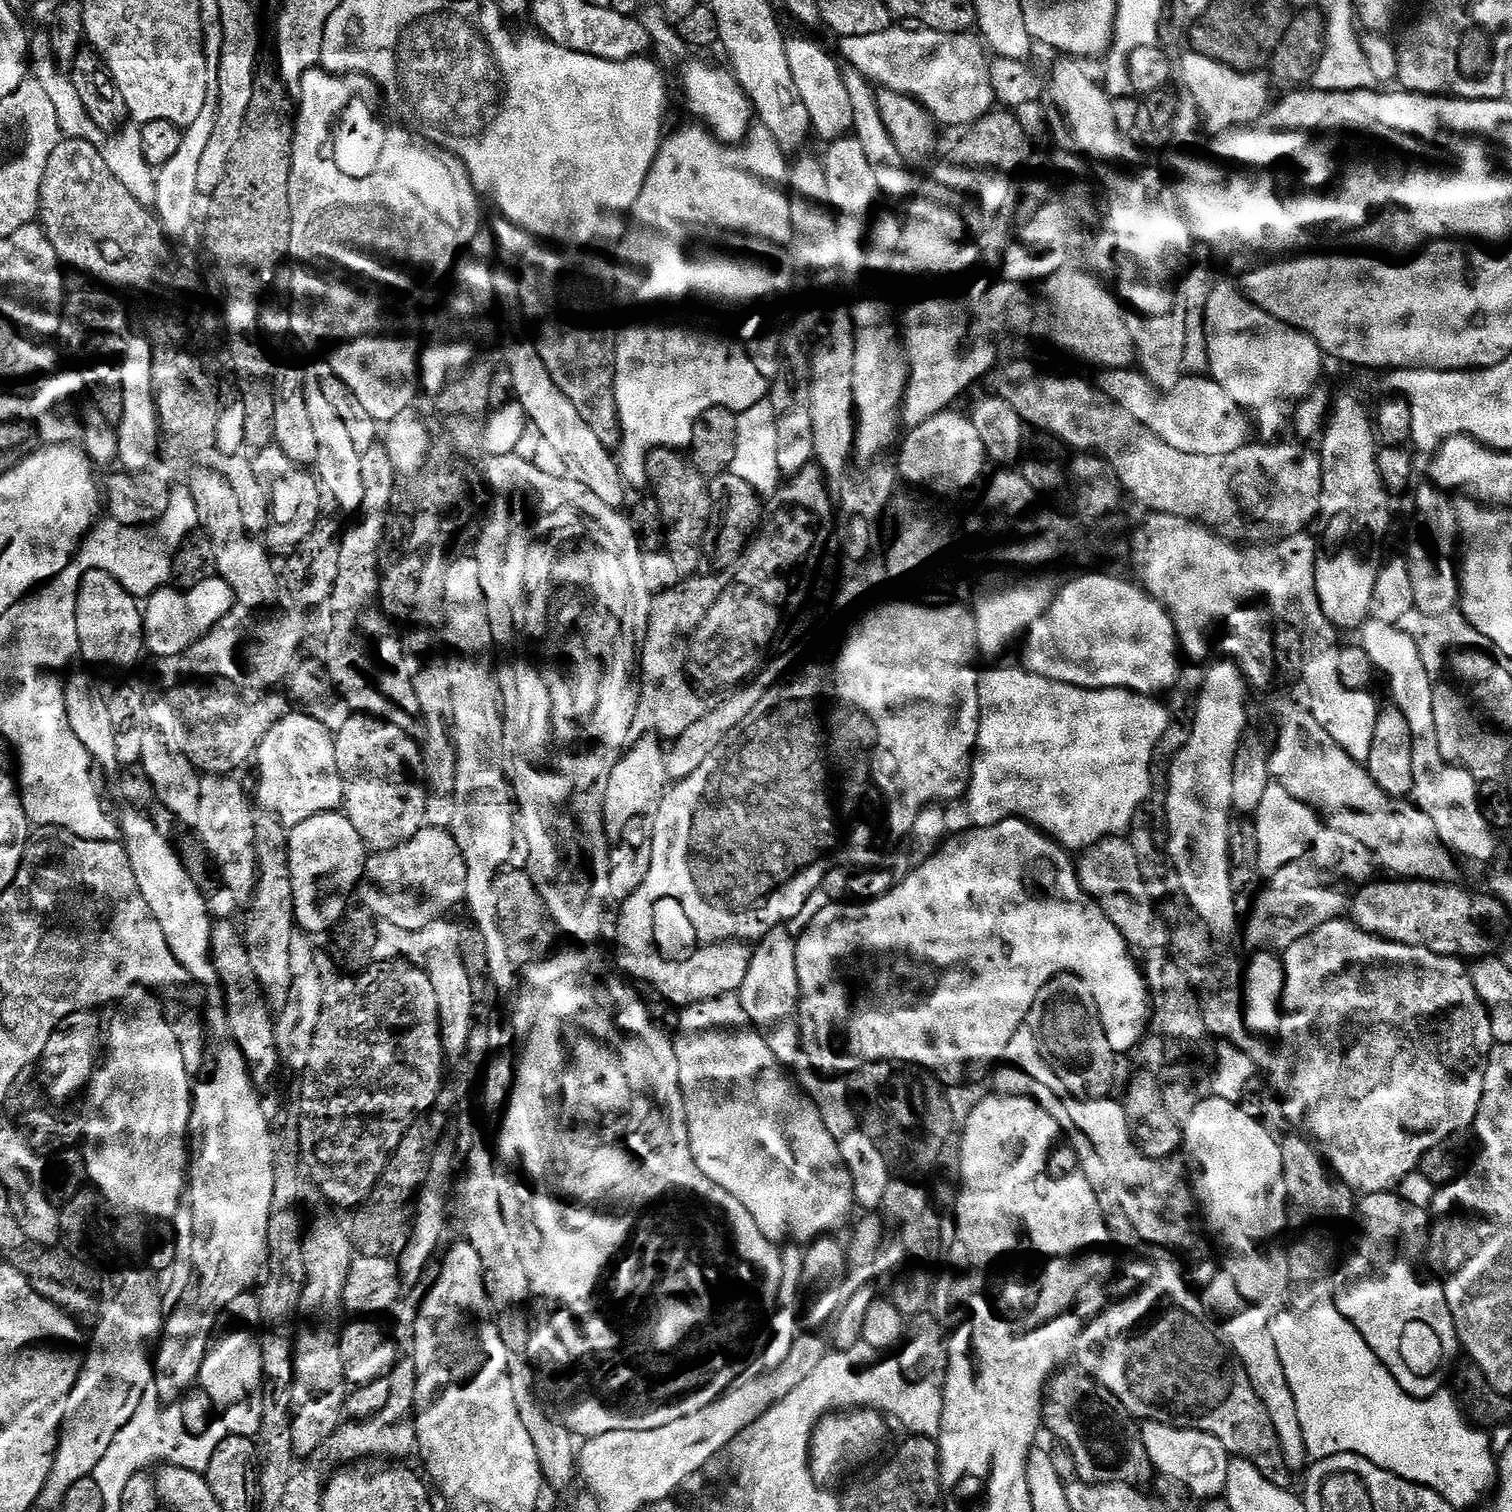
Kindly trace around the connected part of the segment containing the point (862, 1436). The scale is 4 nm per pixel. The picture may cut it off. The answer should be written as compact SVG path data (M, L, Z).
M854 1408L838 1411L831 1416L823 1416L812 1431L812 1447L808 1465L812 1476L821 1486L836 1486L843 1476L851 1474L855 1468L868 1464L888 1444L888 1424L880 1412L874 1408Z

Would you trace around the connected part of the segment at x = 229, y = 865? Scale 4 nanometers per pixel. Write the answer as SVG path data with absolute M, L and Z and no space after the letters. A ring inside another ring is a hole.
M212 774L207 777L200 785L200 806L198 808L198 818L196 820L196 828L198 831L198 835L200 837L201 842L206 846L206 850L209 854L212 855L212 860L215 862L216 867L220 869L222 873L223 883L226 885L226 888L229 888L230 891L233 892L234 895L237 896L238 899L244 900L244 902L251 901L252 897L256 894L256 885L260 881L260 862L256 859L256 829L258 827L258 819L256 820L256 816L252 813L252 804L253 801L250 799L248 801L248 796L244 793L244 788L242 785L236 781L237 777L232 774Z

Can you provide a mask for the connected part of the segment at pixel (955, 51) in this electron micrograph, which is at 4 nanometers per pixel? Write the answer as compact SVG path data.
M893 26L878 34L858 34L839 37L839 55L849 67L858 70L873 85L883 86L893 92L912 96L928 109L933 119L941 125L960 124L967 126L981 120L987 112L993 111L997 103L996 91L992 85L992 60L990 49L975 31L939 32L919 26Z

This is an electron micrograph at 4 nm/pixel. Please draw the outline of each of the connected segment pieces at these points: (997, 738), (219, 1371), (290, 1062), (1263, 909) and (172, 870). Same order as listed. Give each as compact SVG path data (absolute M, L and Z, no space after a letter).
M992 668L981 671L980 685L980 734L976 747L978 749L975 760L972 761L972 781L968 784L968 791L959 800L949 803L946 808L946 826L949 833L959 834L968 832L971 828L985 828L994 826L1003 820L1025 820L1033 824L1040 831L1048 833L1050 839L1067 848L1069 853L1076 854L1085 848L1094 846L1099 840L1108 836L1124 836L1133 827L1132 819L1136 811L1148 800L1152 792L1154 781L1154 765L1152 759L1156 753L1158 742L1162 742L1162 734L1174 722L1174 716L1168 713L1168 708L1163 704L1163 699L1156 696L1143 696L1140 692L1130 692L1126 688L1079 688L1062 682L1054 682L1017 668Z
M236 1328L233 1332L226 1333L225 1336L217 1335L202 1362L198 1384L206 1390L206 1394L210 1394L219 1419L226 1422L231 1435L259 1437L262 1426L262 1402L264 1401L264 1363L262 1362L260 1336L257 1333L247 1332L244 1328Z
M298 930L294 934L294 942L290 942L291 996L276 1020L276 1037L283 1067L296 1074L302 1074L310 1066L310 1054L314 1050L314 1038L322 1018L326 987L326 976L320 973L320 964L316 961L316 948L307 939L311 940Z
M1334 886L1318 887L1267 887L1256 900L1250 920L1246 924L1244 940L1251 951L1259 951L1268 947L1274 952L1283 952L1299 938L1313 933L1328 922L1345 917L1350 908L1349 897L1336 890Z
M124 810L118 816L122 833L122 843L128 849L130 866L134 876L138 878L138 886L142 896L150 906L152 913L166 934L166 942L170 942L170 950L190 972L194 980L205 989L210 990L218 984L216 965L212 962L212 925L214 916L208 913L209 897L194 886L190 874L182 866L178 854L158 834L151 815L140 810Z

